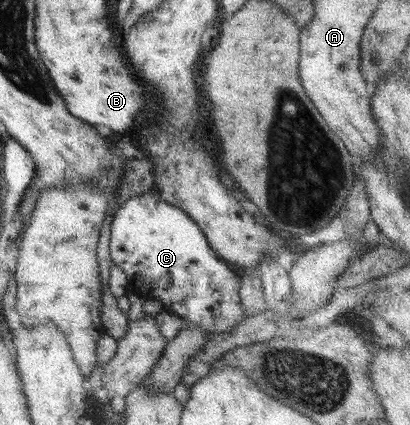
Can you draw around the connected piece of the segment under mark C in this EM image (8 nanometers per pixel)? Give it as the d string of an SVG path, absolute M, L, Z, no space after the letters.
M156 192L136 194L124 201L114 214L109 252L113 265L123 269L127 275L128 293L136 293L146 300L158 299L164 305L163 310L213 334L232 329L246 317L240 305L238 271L208 245L200 227L183 209L158 199L157 196Z

